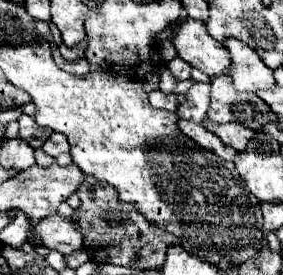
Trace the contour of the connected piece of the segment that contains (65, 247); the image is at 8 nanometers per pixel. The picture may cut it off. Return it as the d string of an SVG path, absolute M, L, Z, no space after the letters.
M53 214L53 216L41 220L35 228L31 226L31 230L37 230L37 232L41 234L45 248L49 248L49 250L59 250L63 256L67 256L67 254L71 254L71 252L75 252L75 250L79 250L79 248L85 246L85 236L81 236L81 232L77 232L75 220L65 218L65 216L61 216L61 214Z

